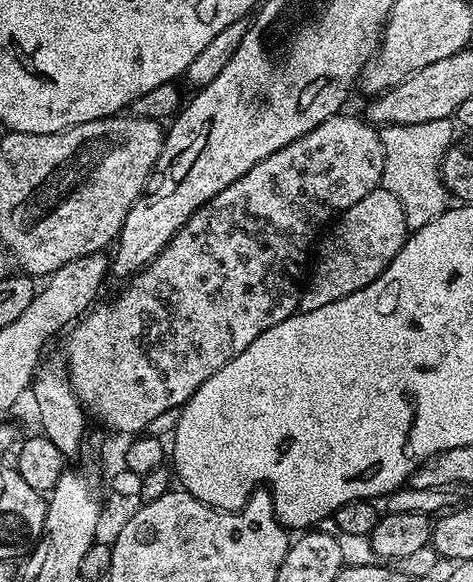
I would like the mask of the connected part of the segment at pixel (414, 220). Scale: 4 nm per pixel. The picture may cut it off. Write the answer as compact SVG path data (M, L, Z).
M451 119L434 122L383 125L379 129L383 146L383 178L381 187L398 198L406 227L416 231L438 218L450 207L450 193L444 184L444 156L454 143Z

